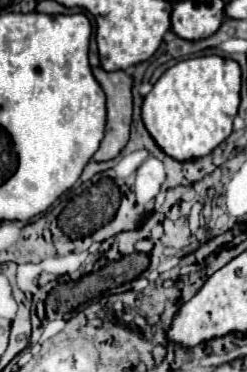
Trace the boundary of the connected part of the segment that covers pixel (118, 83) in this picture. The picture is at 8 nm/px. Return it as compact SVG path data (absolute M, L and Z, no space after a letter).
M94 68L94 78L98 80L100 88L106 94L106 134L104 140L98 148L98 152L92 156L94 162L106 162L112 160L120 154L120 150L126 146L128 142L128 134L130 134L130 124L132 124L132 78L118 70L118 72L104 72L102 68Z

